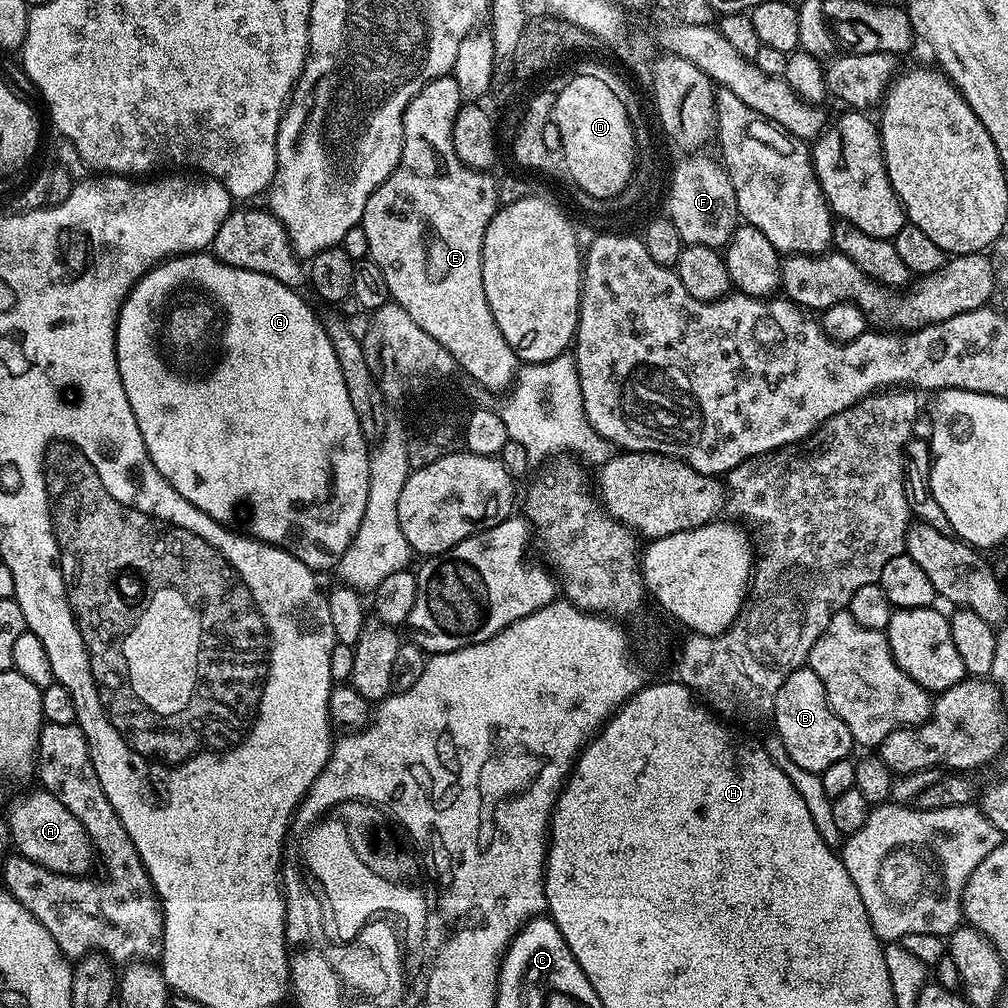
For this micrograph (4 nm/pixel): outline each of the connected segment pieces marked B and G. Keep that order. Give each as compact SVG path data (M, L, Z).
M810 667L799 668L782 682L782 690L778 690L778 698L770 713L776 719L775 735L782 738L782 746L786 746L786 754L802 766L802 770L810 770L817 774L826 770L839 760L849 759L848 751L854 748L854 741L846 722L834 714L830 702L826 698L826 690L822 686L822 678L814 674Z
M193 252L186 256L171 257L151 268L130 290L116 323L116 361L118 374L122 378L122 390L126 390L138 430L142 430L142 442L146 442L148 456L162 478L166 478L166 482L170 482L170 486L174 486L174 490L186 498L186 502L198 506L198 510L219 524L241 524L244 527L241 529L247 535L261 540L263 544L286 549L294 554L294 558L298 558L298 562L317 574L323 574L327 568L329 571L339 564L342 554L346 554L346 546L350 546L358 530L358 522L362 522L362 510L366 510L370 482L370 444L350 406L341 366L325 325L300 295L297 289L287 288L272 276L226 266L211 254Z

